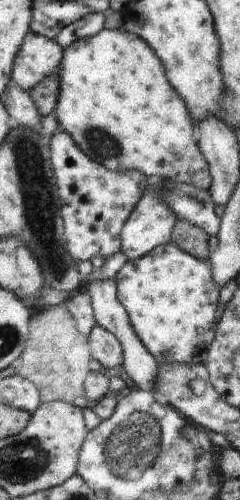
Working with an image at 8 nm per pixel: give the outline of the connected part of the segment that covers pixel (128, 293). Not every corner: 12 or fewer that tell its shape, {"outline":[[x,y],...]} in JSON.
{"outline":[[171,242],[128,259],[117,299],[159,364],[205,365],[220,288]]}

